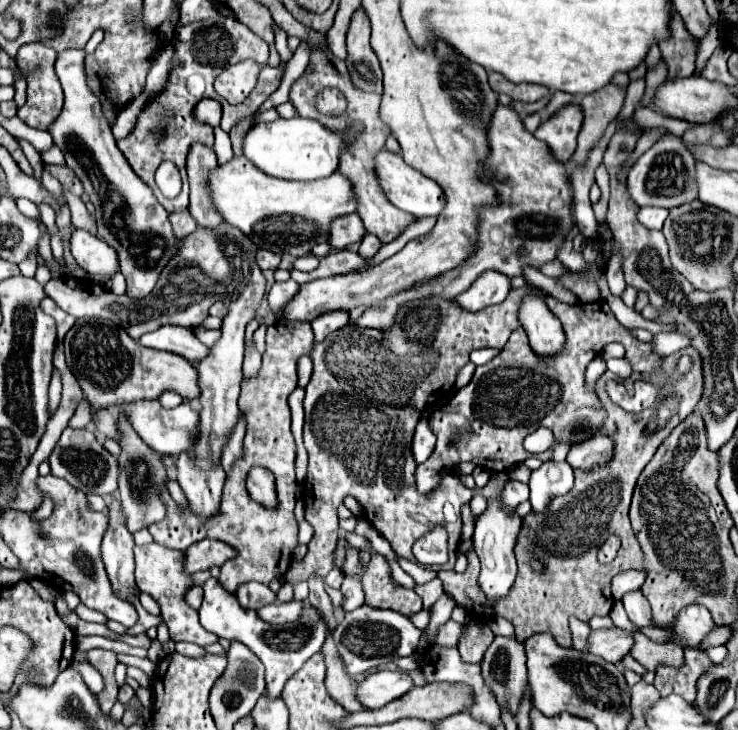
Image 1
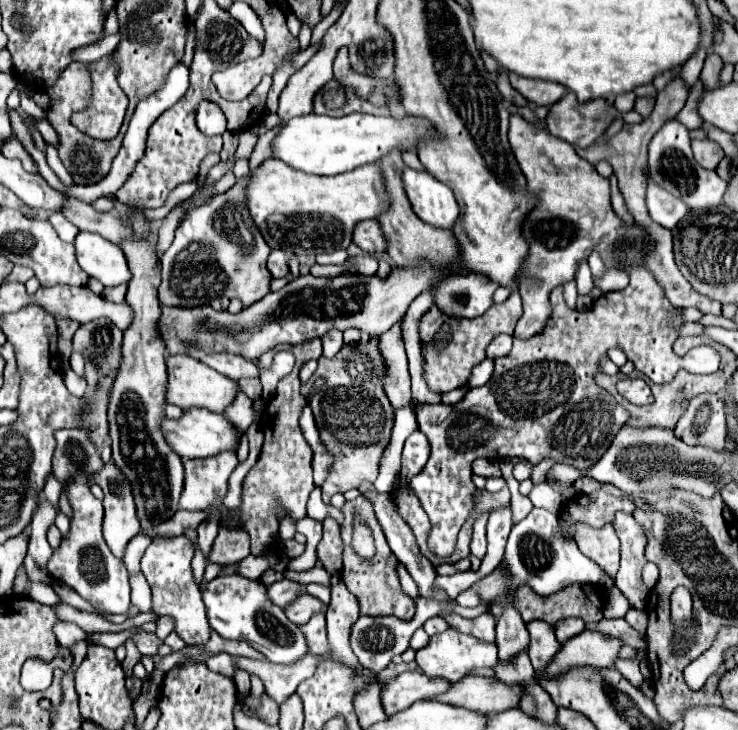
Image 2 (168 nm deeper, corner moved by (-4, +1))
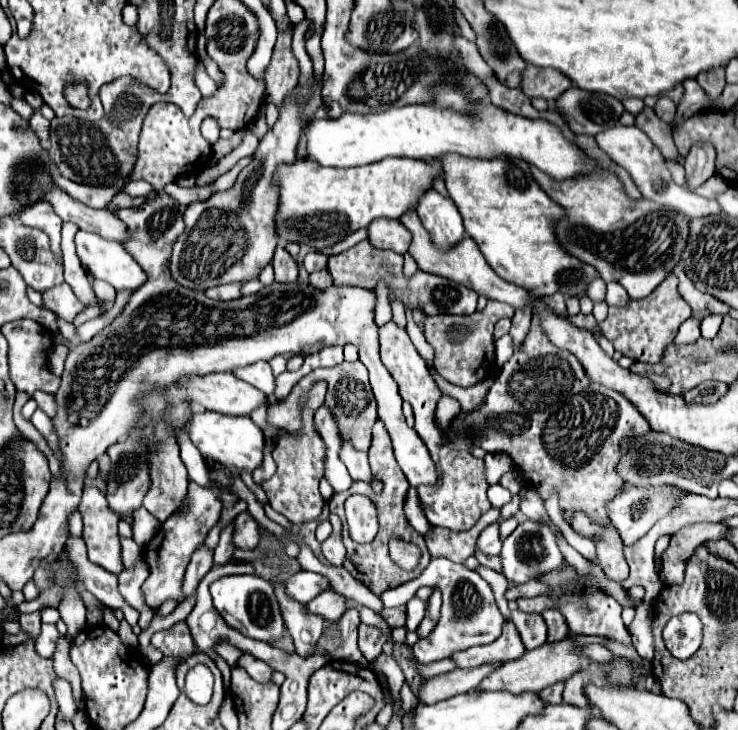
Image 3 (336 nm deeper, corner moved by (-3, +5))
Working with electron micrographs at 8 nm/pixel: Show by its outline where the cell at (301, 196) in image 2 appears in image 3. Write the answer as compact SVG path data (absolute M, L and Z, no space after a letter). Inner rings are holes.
M387 158L375 164L367 166L355 166L355 168L325 168L315 164L313 160L297 160L293 164L283 164L277 170L277 184L279 184L279 212L275 216L277 234L281 242L301 242L311 244L315 250L333 246L335 242L343 240L347 234L365 228L371 224L371 220L377 218L401 218L405 212L415 210L419 198L433 188L435 178L443 176L441 160L411 160L411 158Z

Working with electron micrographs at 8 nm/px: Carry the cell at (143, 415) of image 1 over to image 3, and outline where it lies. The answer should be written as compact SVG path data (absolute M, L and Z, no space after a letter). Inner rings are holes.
M209 410L193 414L189 422L189 436L203 454L203 458L207 460L207 464L217 464L225 468L223 472L227 472L229 476L241 476L243 472L253 472L263 462L265 436L249 416L225 416Z

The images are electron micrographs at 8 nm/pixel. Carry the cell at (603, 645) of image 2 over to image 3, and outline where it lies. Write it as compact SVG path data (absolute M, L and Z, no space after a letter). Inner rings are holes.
M571 640L543 644L531 652L525 652L519 660L511 660L507 664L503 664L499 670L495 670L491 676L487 676L479 688L481 690L507 690L513 694L521 694L525 690L541 692L543 688L547 688L555 682L565 682L577 670L583 670L583 658L575 652L575 648L579 648L579 646L573 644Z

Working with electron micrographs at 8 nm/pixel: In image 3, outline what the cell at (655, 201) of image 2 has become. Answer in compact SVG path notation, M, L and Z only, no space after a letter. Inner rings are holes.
M615 126L615 128L609 128L607 132L599 132L599 136L595 136L599 148L619 166L623 166L633 182L639 186L641 194L661 206L669 206L669 208L675 208L679 210L681 214L687 214L691 218L703 218L703 216L717 216L721 214L721 206L717 204L717 200L707 200L703 196L697 196L681 186L677 186L673 180L671 180L671 174L665 166L665 158L661 156L661 152L655 148L655 144L649 140L649 136L639 130L637 126Z

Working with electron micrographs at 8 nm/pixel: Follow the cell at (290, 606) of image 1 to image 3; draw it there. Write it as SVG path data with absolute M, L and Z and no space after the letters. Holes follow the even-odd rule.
M327 590L327 592L321 592L315 600L311 600L309 604L309 610L323 616L325 620L339 620L339 616L343 616L343 612L347 610L347 604L345 604L345 596L343 594L337 594L335 590Z

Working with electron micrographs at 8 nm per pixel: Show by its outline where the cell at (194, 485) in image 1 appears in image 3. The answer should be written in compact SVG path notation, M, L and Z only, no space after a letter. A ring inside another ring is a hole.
M201 546L193 554L193 558L187 566L187 572L185 572L185 580L183 580L183 596L185 598L191 598L197 592L201 578L211 570L211 566L213 566L213 552L207 550L205 546Z

